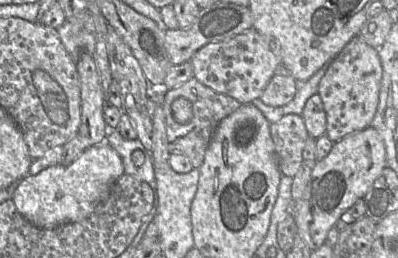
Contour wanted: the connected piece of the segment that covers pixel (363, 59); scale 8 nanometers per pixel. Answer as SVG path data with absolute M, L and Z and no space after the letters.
M358 36L353 37L329 63L319 82L317 94L326 115L325 135L332 142L371 126L379 104L381 80L382 65L378 50Z

